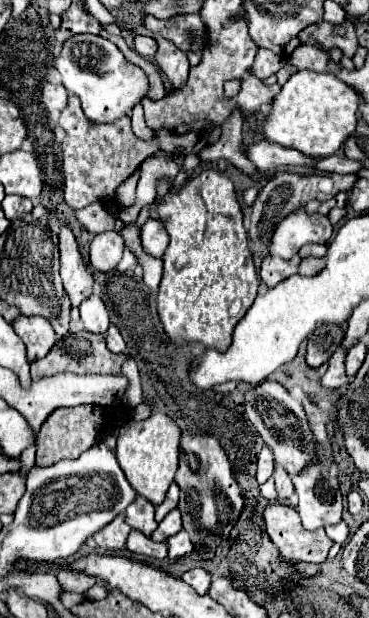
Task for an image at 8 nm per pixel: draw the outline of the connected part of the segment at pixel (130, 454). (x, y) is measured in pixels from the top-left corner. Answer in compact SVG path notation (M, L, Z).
M155 412L151 418L143 422L129 420L125 426L119 428L115 448L119 466L125 472L127 482L135 488L135 492L153 502L153 506L163 502L167 488L175 478L179 460L179 438L181 438L179 426L167 414L161 412Z

